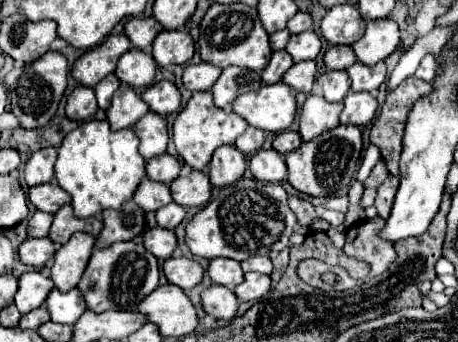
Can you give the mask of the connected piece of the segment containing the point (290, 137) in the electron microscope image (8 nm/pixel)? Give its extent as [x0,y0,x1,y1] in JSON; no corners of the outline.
[274,129,302,151]

